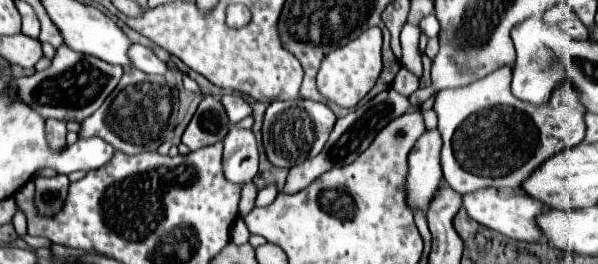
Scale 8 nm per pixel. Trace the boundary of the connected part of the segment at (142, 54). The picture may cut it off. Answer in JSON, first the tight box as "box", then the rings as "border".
{"box":[129,43,167,75],"border":[[[133,43],[129,47],[129,61],[133,61],[133,67],[145,71],[145,73],[155,73],[155,75],[165,75],[167,67],[161,59],[155,57],[155,53],[143,45]]]}

